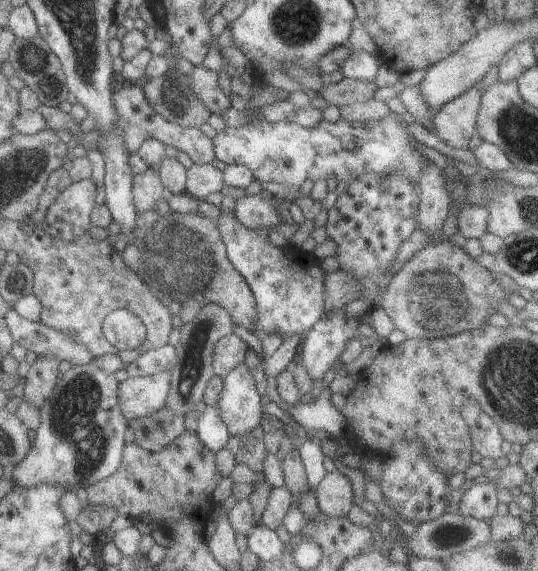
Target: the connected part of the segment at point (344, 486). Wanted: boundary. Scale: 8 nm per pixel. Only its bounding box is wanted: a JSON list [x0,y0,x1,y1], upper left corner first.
[314,470,353,517]

